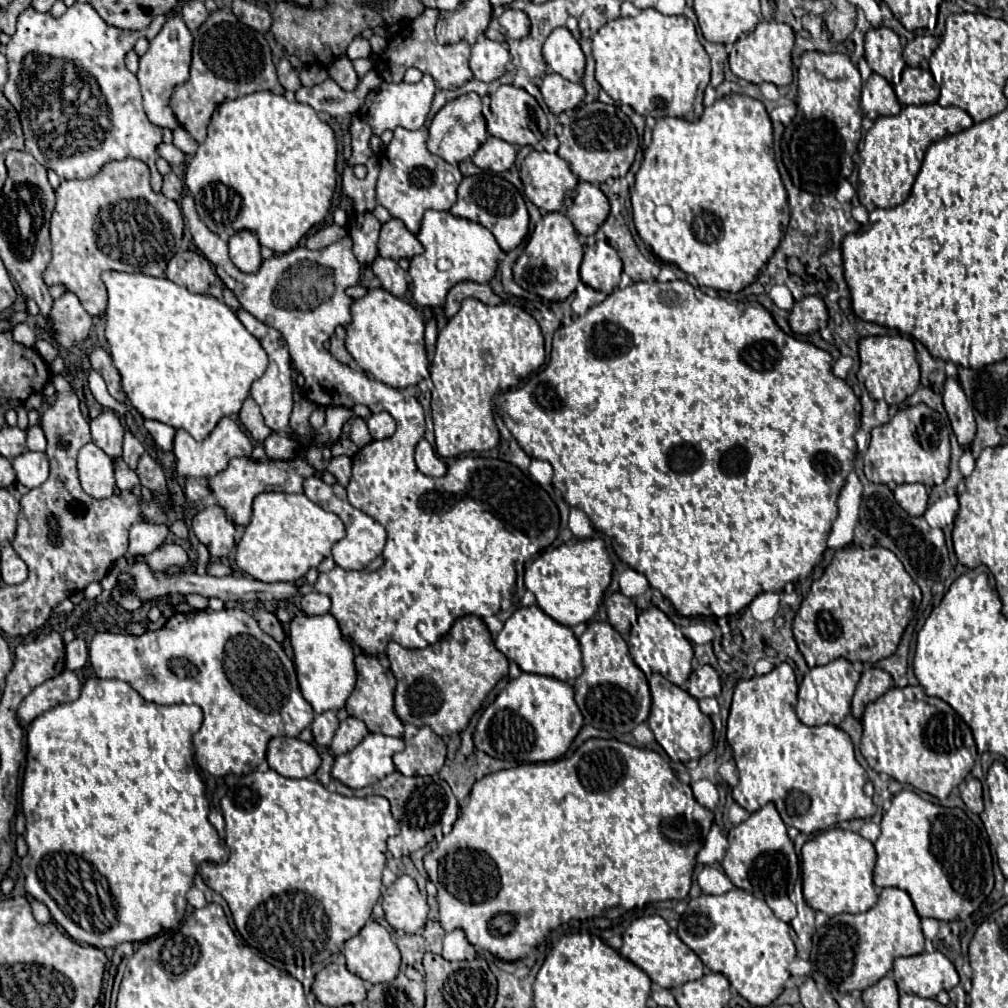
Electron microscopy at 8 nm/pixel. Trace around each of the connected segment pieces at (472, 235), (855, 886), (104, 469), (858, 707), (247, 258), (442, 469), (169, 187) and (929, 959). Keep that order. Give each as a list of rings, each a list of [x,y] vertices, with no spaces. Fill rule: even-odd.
[[[426,211],[420,233],[416,235],[424,245],[424,253],[410,261],[410,287],[412,299],[418,307],[442,307],[448,291],[462,281],[488,283],[498,269],[498,247],[494,235],[480,223],[460,219],[448,211]]]
[[[826,829],[814,835],[802,847],[802,889],[806,903],[826,913],[828,917],[840,913],[864,913],[876,905],[878,895],[872,883],[872,869],[876,865],[874,845],[854,831]]]
[[[88,443],[78,453],[78,475],[82,489],[94,499],[106,499],[114,493],[114,465],[110,457]]]
[[[878,667],[864,669],[862,679],[860,679],[854,699],[852,699],[852,715],[860,719],[864,713],[864,707],[868,703],[876,701],[878,697],[882,697],[890,687],[892,687],[892,677],[888,671],[878,669]]]
[[[238,231],[228,241],[230,247],[230,261],[244,273],[258,271],[262,257],[260,257],[260,243],[252,231]]]
[[[422,439],[416,447],[416,465],[428,477],[442,477],[448,471],[446,463],[436,455],[436,451],[426,439]]]
[[[168,173],[164,177],[164,183],[162,183],[162,195],[168,197],[168,199],[172,199],[172,201],[178,201],[182,197],[182,193],[184,193],[182,181],[174,173]]]
[[[940,951],[898,957],[892,973],[900,993],[914,993],[918,997],[934,999],[940,991],[950,991],[958,985],[958,973],[954,965]]]

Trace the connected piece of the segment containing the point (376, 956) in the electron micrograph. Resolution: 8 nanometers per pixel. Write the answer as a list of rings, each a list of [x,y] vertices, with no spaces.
[[[368,921],[360,933],[344,945],[346,967],[370,983],[390,983],[400,969],[400,951],[390,933],[376,921]]]

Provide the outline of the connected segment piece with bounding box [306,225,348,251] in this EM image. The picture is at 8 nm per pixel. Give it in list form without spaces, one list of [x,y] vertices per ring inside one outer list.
[[[328,225],[328,227],[316,231],[314,235],[310,235],[310,237],[306,239],[306,247],[308,247],[308,249],[314,249],[314,251],[316,251],[316,249],[324,249],[324,247],[332,245],[334,241],[346,237],[346,235],[348,235],[348,231],[346,231],[344,227]]]

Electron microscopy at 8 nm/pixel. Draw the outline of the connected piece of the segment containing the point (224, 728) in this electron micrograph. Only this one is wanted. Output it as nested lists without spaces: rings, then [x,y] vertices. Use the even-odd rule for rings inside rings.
[[[238,607],[220,611],[202,609],[192,613],[174,613],[162,629],[142,637],[128,633],[96,633],[90,643],[90,661],[100,679],[122,679],[130,683],[146,701],[160,705],[200,705],[204,718],[199,731],[193,736],[193,747],[200,769],[214,777],[228,773],[250,773],[264,761],[266,745],[272,737],[298,737],[300,731],[306,729],[314,719],[310,703],[298,691],[294,665],[284,653],[282,645],[266,635],[250,613]]]

